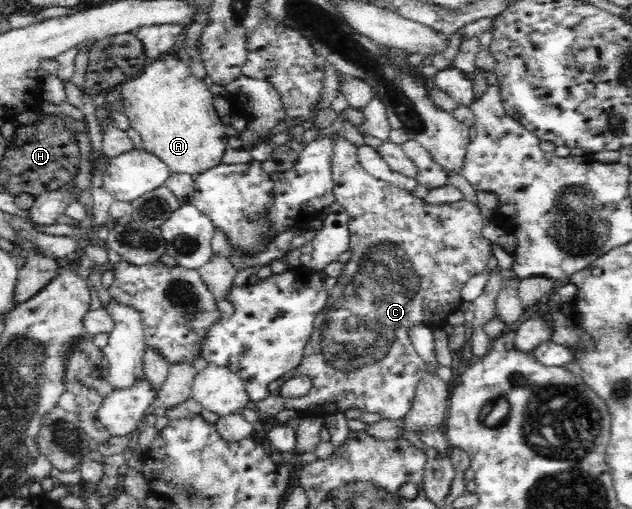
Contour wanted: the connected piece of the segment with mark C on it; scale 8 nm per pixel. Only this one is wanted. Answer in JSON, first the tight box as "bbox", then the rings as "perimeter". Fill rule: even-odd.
{"bbox":[252,134,493,420],"perimeter":[[[338,134],[338,138],[334,138],[330,158],[336,202],[346,209],[350,217],[349,250],[352,257],[343,264],[337,283],[327,290],[326,306],[314,322],[301,363],[292,372],[273,380],[269,384],[270,394],[252,404],[261,420],[273,420],[284,408],[293,408],[321,419],[326,415],[344,413],[349,408],[378,412],[382,419],[404,418],[413,405],[418,383],[427,372],[426,363],[410,340],[410,328],[417,325],[443,328],[450,315],[466,306],[461,293],[463,284],[480,274],[493,255],[492,243],[482,235],[482,228],[490,220],[482,216],[476,203],[464,198],[450,204],[424,203],[413,192],[371,176],[359,163],[357,150],[356,145]],[[298,374],[312,379],[310,392],[298,398],[280,396],[277,390],[281,383]]]}

